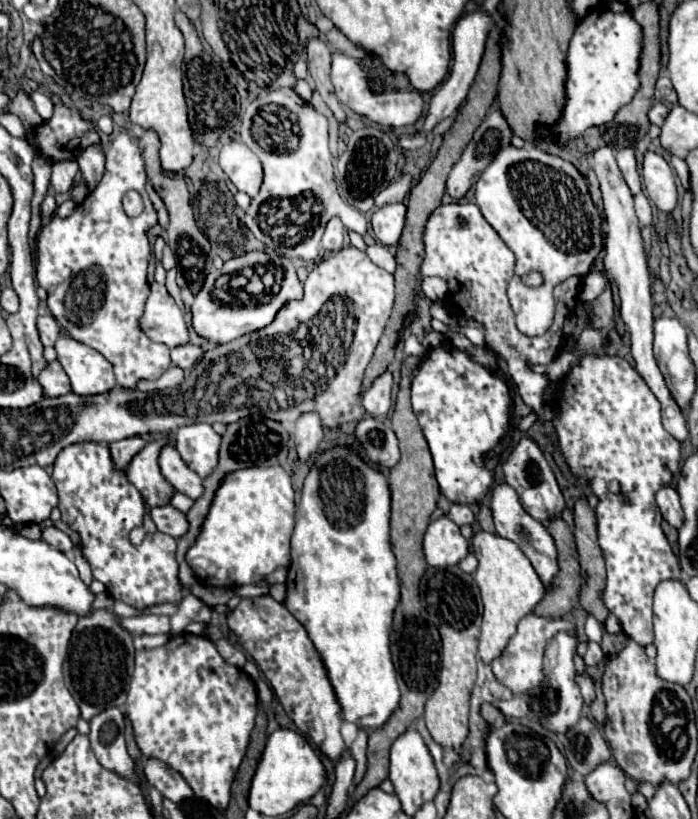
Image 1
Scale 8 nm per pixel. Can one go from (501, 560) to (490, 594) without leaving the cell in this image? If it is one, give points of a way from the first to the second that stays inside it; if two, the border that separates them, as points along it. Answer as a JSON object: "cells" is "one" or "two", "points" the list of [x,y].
{"cells":"one","points":[[492,577]]}

